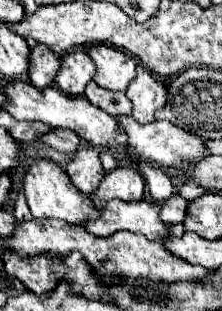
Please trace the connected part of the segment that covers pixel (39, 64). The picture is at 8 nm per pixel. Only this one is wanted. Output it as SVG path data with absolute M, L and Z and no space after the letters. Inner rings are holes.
M38 43L34 49L30 49L28 61L30 61L28 77L34 87L44 89L54 83L54 73L58 73L60 65L60 57L56 53L52 53L46 45Z

